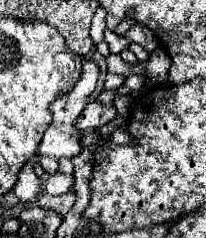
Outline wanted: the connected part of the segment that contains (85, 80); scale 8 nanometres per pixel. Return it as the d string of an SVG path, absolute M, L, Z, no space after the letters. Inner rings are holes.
M83 61L83 71L81 71L81 77L79 81L75 83L73 91L65 93L63 97L59 97L57 101L51 103L51 113L53 113L53 123L47 127L47 131L43 133L43 139L39 143L39 157L41 157L41 165L45 169L47 175L55 175L57 169L59 169L59 159L67 157L67 159L73 159L77 153L81 153L81 137L83 137L83 131L79 131L75 127L75 121L77 117L81 115L81 109L89 103L89 97L95 89L95 83L99 79L99 67L95 61Z

